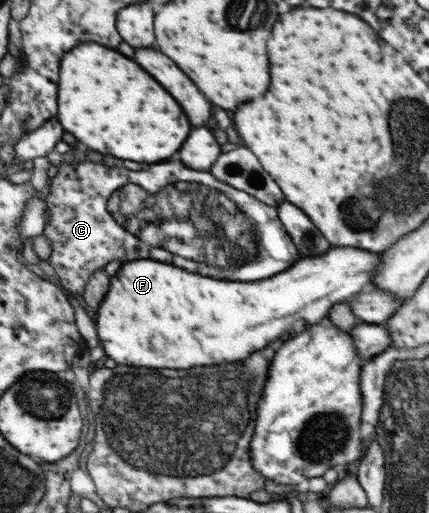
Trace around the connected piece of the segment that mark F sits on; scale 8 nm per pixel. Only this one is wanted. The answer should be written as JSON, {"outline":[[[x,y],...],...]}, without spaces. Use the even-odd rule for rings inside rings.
{"outline":[[[332,248],[317,257],[299,258],[290,268],[252,282],[212,280],[156,260],[134,260],[122,264],[110,278],[110,288],[95,311],[93,323],[102,350],[116,364],[184,370],[190,366],[236,362],[278,338],[283,339],[297,320],[305,322],[306,327],[320,323],[335,304],[368,289],[381,258],[381,253],[368,250]]]}

